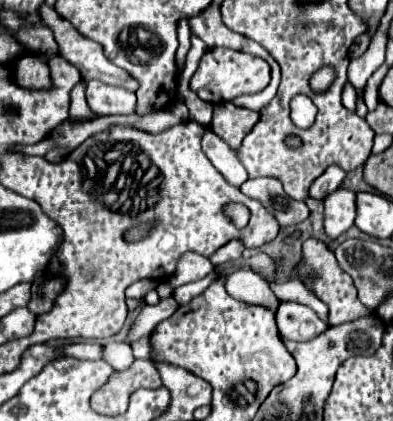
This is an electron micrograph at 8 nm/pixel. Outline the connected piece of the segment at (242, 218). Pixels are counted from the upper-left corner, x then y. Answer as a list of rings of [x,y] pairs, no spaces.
[[[227,204],[227,206],[223,208],[223,212],[225,212],[225,216],[227,216],[235,226],[239,226],[239,228],[249,222],[249,212],[247,212],[247,208],[241,206],[241,204]]]

